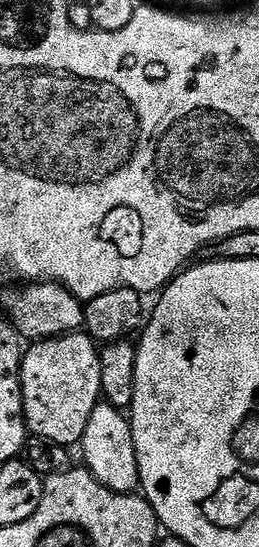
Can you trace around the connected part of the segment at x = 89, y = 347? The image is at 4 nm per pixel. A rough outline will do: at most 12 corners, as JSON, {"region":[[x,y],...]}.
{"region":[[85,331],[22,354],[26,428],[81,442],[100,403],[100,349]]}

